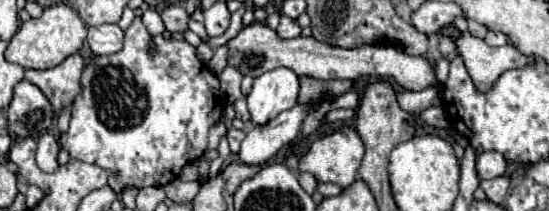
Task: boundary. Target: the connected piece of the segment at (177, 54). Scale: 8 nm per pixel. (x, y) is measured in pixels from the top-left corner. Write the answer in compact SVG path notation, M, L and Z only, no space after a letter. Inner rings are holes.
M140 17L126 29L124 49L108 57L94 57L86 65L80 83L82 91L74 99L70 127L60 135L60 147L66 149L72 159L108 169L112 173L108 185L116 193L122 193L124 187L140 189L148 185L168 185L178 179L184 165L206 151L208 129L222 117L218 77L202 69L196 49L186 41L166 41L162 35L152 37Z

